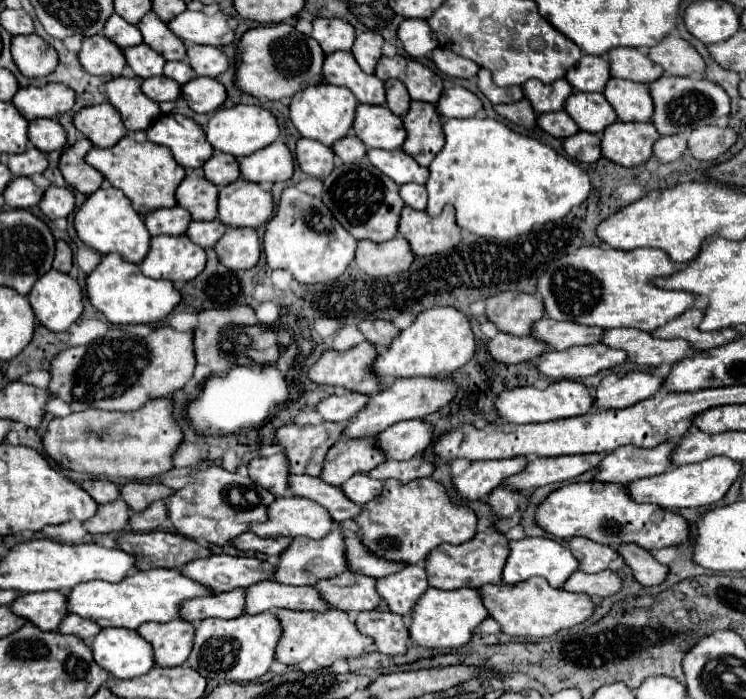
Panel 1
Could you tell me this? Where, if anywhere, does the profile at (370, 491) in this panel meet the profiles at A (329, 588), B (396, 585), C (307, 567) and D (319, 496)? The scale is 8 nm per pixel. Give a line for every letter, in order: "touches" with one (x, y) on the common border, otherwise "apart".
A: apart
B: apart
C: apart
D: touches (347, 497)

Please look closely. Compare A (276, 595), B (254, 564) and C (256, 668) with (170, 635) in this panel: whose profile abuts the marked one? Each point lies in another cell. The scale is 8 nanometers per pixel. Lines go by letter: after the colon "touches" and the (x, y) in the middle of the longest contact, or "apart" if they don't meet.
A: apart
B: apart
C: touches (191, 644)

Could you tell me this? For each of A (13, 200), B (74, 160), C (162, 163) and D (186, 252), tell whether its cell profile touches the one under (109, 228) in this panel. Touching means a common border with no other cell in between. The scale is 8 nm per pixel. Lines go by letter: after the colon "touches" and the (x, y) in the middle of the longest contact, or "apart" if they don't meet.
A: apart
B: touches (97, 190)
C: touches (127, 197)
D: touches (148, 251)

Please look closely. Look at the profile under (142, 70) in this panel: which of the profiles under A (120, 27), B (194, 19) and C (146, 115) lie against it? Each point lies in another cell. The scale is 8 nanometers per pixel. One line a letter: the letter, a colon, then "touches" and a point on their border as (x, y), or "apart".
A: touches (132, 45)
B: apart
C: touches (136, 76)

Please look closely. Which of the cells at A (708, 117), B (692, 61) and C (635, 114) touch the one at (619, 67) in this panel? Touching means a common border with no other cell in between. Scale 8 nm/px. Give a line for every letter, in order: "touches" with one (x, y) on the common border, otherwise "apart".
A: touches (656, 79)
B: touches (654, 61)
C: touches (630, 79)

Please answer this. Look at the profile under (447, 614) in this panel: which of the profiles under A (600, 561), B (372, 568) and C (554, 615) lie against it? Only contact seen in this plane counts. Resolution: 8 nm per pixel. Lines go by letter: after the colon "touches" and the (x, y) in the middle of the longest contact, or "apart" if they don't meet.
A: apart
B: apart
C: touches (483, 603)

